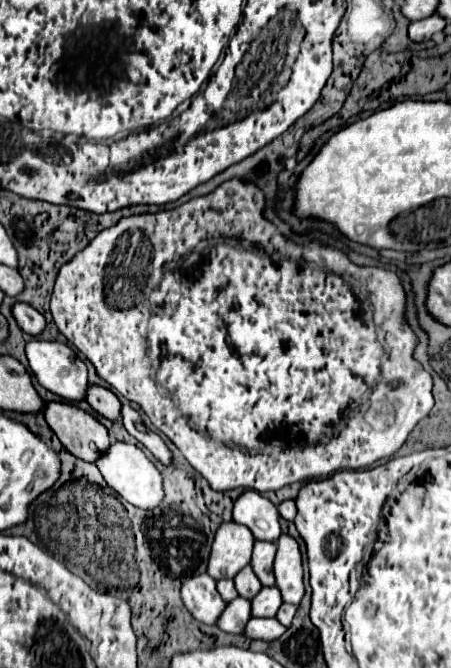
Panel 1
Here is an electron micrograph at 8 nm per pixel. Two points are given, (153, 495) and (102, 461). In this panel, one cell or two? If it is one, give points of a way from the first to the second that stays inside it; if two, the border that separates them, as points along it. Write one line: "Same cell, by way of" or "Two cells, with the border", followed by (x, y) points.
Same cell, by way of (129, 471)

